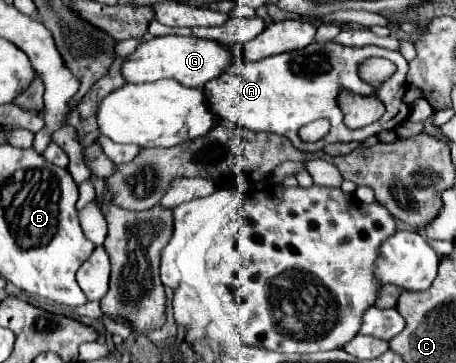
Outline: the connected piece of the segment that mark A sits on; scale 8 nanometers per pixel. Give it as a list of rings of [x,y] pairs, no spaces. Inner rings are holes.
[[[312,42],[306,48],[288,54],[276,54],[256,62],[246,62],[246,60],[234,62],[216,80],[210,80],[204,86],[204,92],[206,92],[206,102],[210,102],[208,106],[212,108],[210,112],[214,114],[216,120],[226,120],[244,126],[252,132],[282,134],[294,144],[294,148],[302,152],[316,152],[332,142],[354,142],[354,140],[362,142],[368,136],[380,134],[382,130],[390,130],[402,124],[408,116],[408,106],[402,102],[402,96],[406,92],[406,68],[408,62],[396,50],[388,50],[380,46],[342,46],[334,42]],[[374,56],[388,58],[398,66],[398,70],[390,76],[390,80],[382,82],[382,86],[376,90],[358,74],[360,64],[366,58],[374,58]],[[340,88],[346,88],[362,96],[374,94],[386,106],[386,114],[380,120],[372,122],[370,126],[358,130],[348,128],[342,122],[342,114],[338,114],[338,106],[336,106],[336,94]],[[318,118],[330,120],[330,132],[318,142],[312,144],[302,142],[298,138],[298,128]]]

